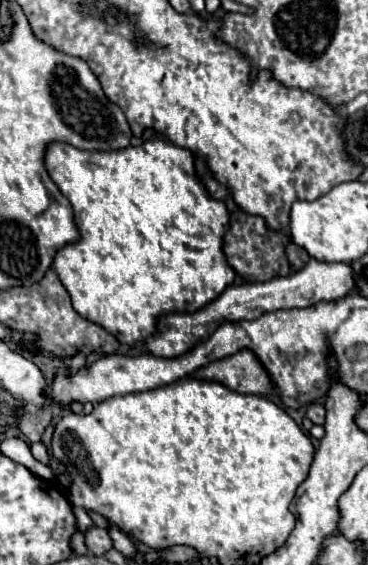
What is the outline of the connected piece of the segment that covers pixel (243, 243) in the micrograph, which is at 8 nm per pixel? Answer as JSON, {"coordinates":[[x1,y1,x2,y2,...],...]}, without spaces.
{"coordinates":[[238,210,238,212,232,212,230,230,224,236,224,254,228,264,236,268,236,274,240,274,246,282,268,282,272,278,290,274,290,264,284,254,286,242,288,238,284,232,268,230,260,216,250,216]]}

